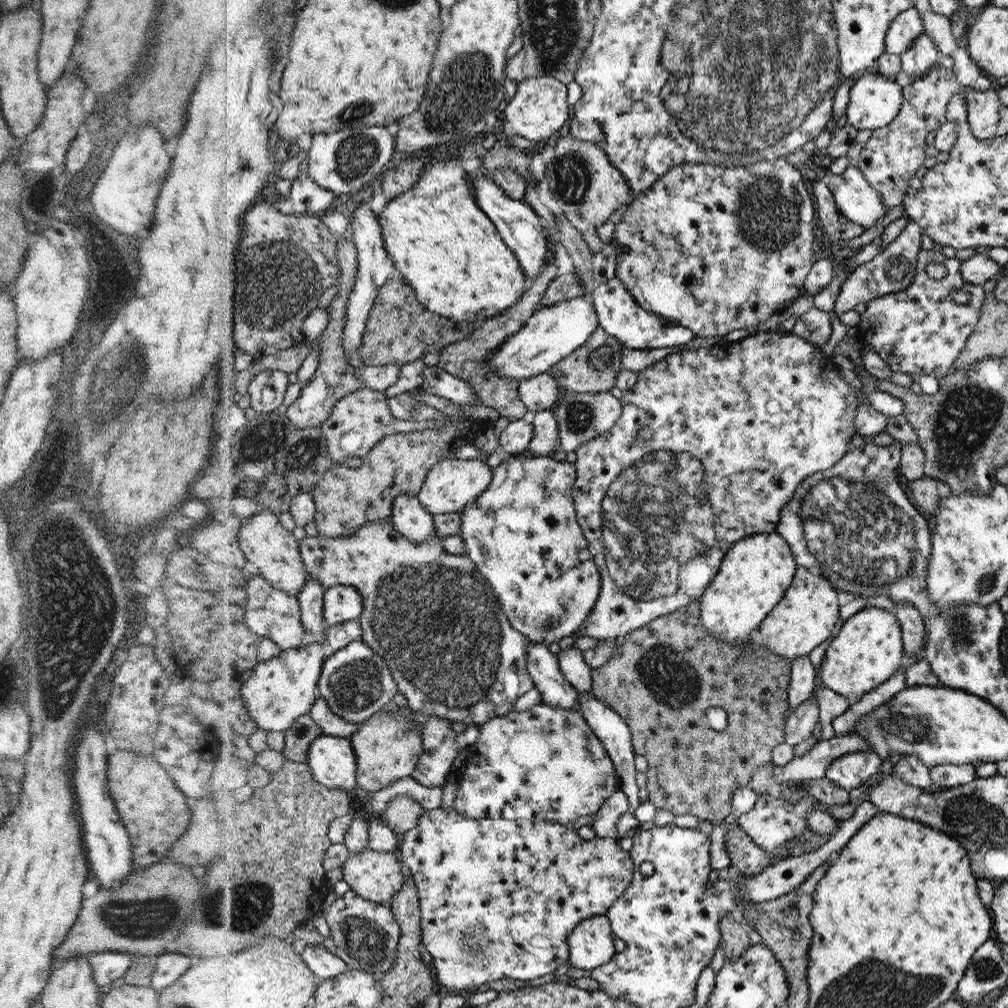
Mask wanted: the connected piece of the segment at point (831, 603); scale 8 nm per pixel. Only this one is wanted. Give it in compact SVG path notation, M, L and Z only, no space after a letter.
M800 566L794 582L790 583L780 604L765 616L764 622L758 628L757 636L770 651L793 660L809 655L816 646L828 640L836 622L838 622L836 590L832 590L826 578L820 580L816 578L816 574L810 574L806 567Z

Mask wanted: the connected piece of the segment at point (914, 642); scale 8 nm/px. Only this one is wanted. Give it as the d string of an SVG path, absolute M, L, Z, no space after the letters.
M902 604L894 612L902 625L905 654L919 654L925 644L926 628L921 613L911 604Z

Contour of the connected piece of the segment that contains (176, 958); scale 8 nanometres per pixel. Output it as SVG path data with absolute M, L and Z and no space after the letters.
M161 953L158 955L156 968L151 976L150 986L156 992L162 992L174 984L192 965L195 957L185 953Z

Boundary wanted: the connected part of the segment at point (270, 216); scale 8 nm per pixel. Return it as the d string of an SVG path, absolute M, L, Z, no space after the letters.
M260 204L246 216L246 238L240 244L238 254L238 312L236 312L235 341L239 351L253 354L261 359L270 354L278 354L278 350L286 350L290 346L308 343L304 334L306 320L312 312L320 308L320 300L328 288L339 284L342 274L338 245L341 236L330 232L330 228L318 216L294 216L282 214L275 205Z

